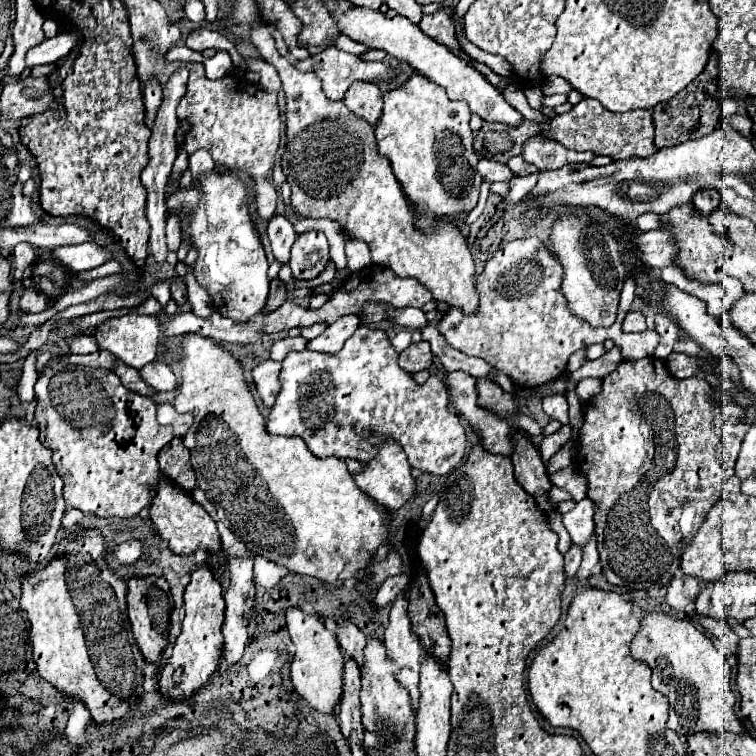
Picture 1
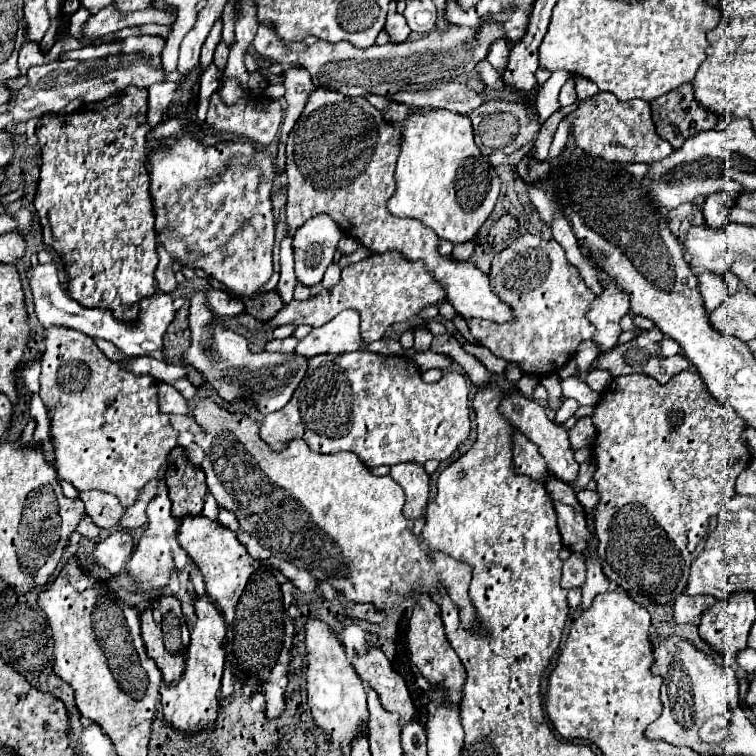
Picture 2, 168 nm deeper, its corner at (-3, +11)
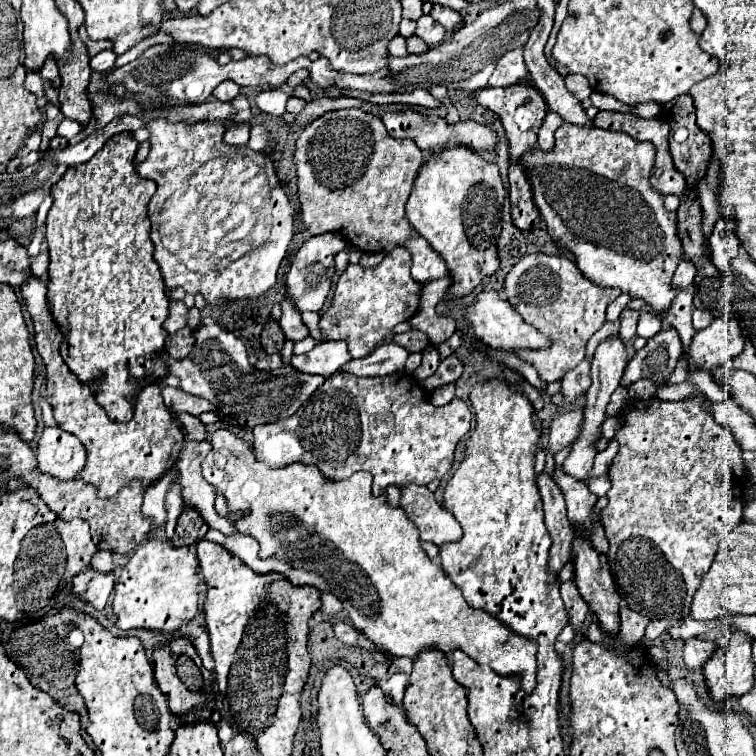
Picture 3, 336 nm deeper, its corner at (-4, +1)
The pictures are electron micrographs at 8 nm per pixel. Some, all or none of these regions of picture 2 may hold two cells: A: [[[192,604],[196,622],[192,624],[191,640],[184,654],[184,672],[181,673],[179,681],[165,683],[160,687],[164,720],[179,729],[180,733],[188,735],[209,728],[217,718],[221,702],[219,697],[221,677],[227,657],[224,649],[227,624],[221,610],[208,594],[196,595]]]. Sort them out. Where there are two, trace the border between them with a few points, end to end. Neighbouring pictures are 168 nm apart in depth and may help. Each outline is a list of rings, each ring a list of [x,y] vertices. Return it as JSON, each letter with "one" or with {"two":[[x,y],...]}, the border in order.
{"A":"one"}

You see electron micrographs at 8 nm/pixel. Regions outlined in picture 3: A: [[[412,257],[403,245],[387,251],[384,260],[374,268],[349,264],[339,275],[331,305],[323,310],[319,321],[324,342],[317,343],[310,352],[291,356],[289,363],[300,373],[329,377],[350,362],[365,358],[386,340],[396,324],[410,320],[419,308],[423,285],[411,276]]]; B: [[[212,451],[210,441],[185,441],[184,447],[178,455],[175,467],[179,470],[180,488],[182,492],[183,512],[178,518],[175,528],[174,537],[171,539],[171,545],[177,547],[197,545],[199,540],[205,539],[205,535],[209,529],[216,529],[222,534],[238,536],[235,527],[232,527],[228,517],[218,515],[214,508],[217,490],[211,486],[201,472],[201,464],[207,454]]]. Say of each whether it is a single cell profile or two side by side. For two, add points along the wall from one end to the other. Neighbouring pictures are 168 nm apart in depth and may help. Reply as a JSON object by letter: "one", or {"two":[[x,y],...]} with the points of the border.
{"A":{"two":[[325,340],[343,340],[347,345],[347,352],[351,358]]},"B":{"two":[[183,509],[192,508],[209,528]]}}

